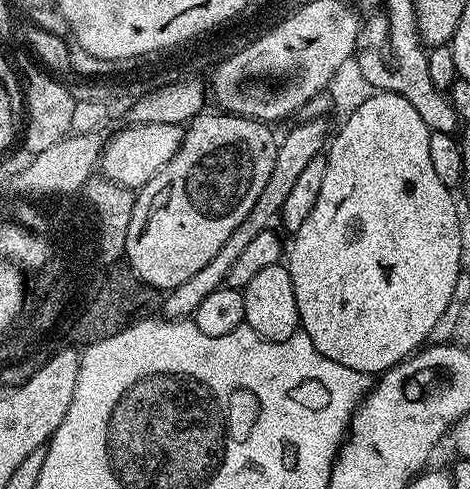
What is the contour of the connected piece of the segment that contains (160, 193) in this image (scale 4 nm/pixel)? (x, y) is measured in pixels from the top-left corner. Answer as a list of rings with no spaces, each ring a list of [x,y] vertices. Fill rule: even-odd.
[[[203,111],[190,120],[174,158],[138,190],[128,225],[127,239],[134,265],[143,277],[158,282],[158,285],[169,285],[171,289],[184,283],[184,279],[192,279],[192,275],[196,275],[196,271],[224,247],[228,235],[244,223],[248,211],[252,211],[256,199],[260,199],[264,183],[268,183],[268,175],[272,175],[276,163],[278,141],[269,124],[221,111],[210,112]]]

